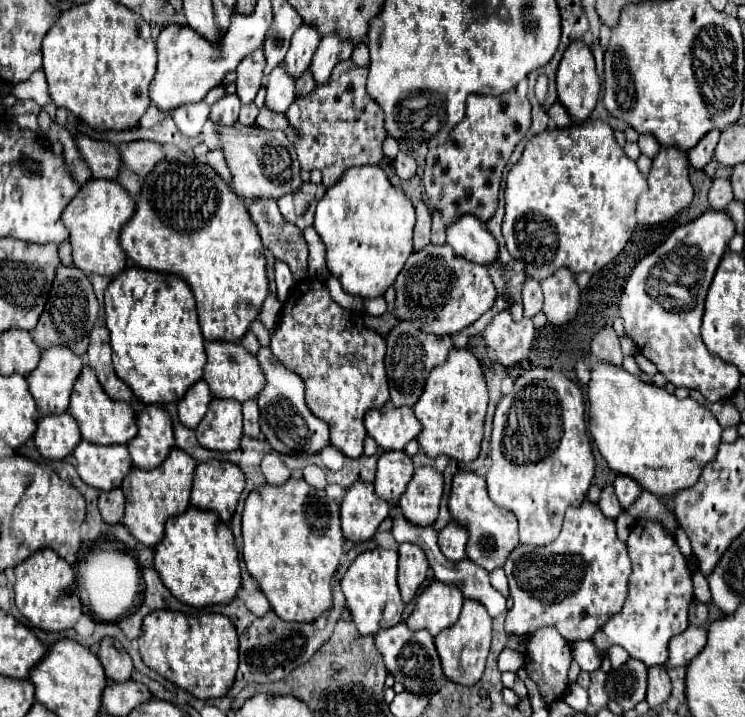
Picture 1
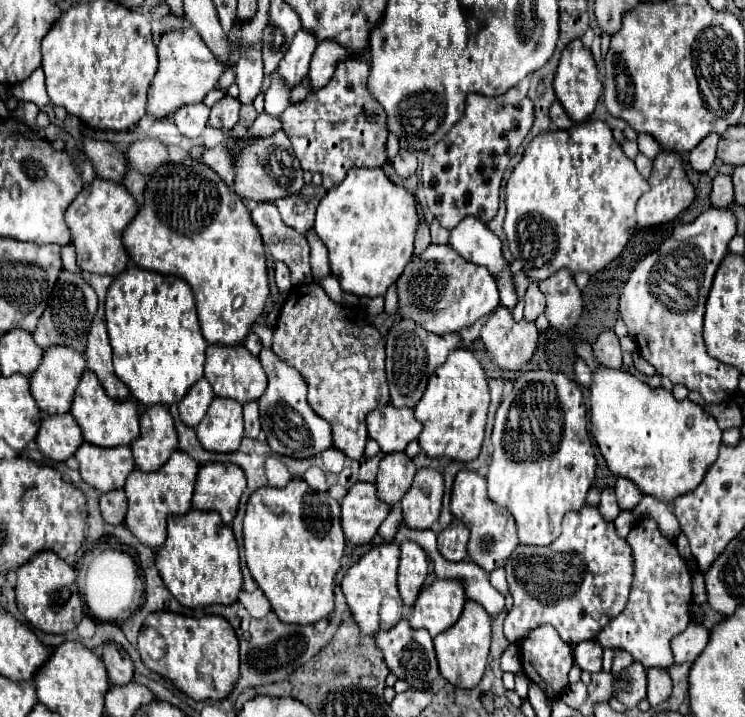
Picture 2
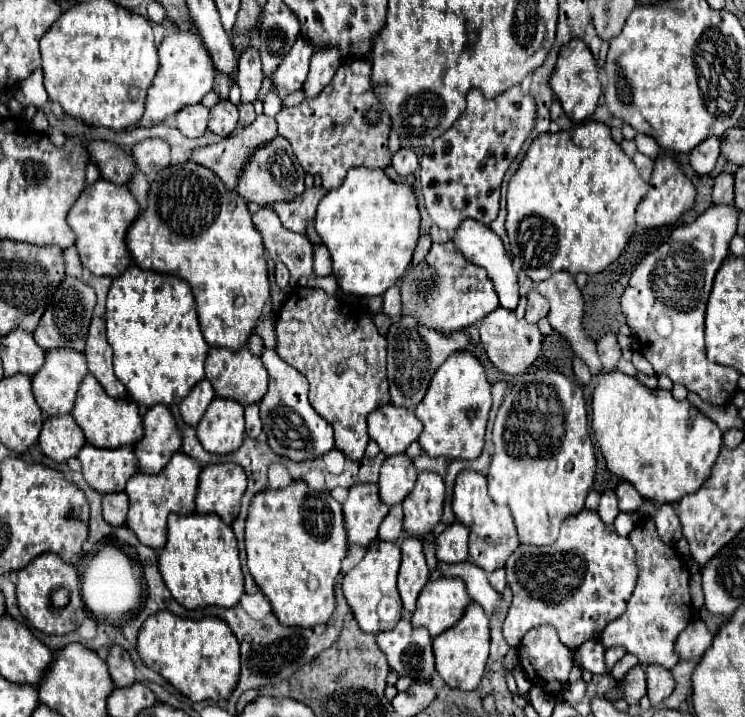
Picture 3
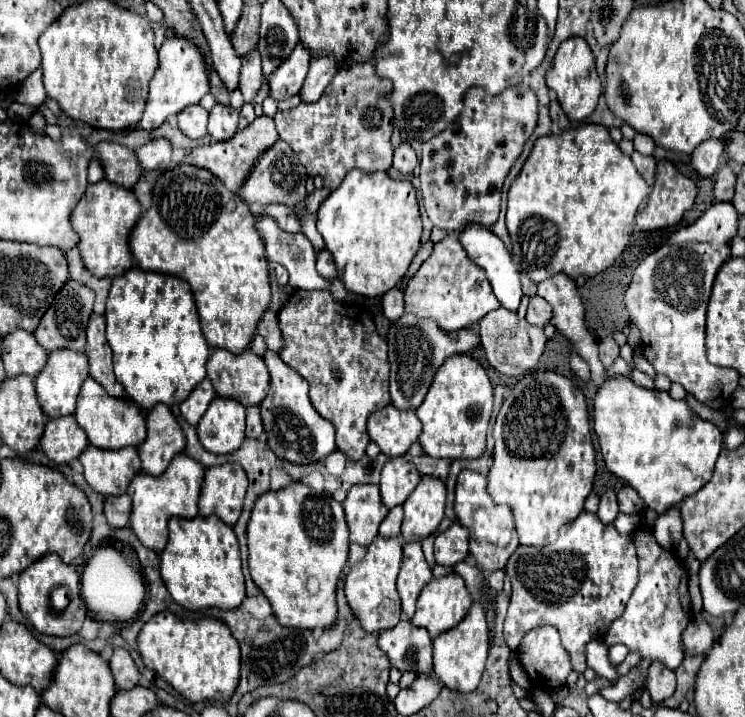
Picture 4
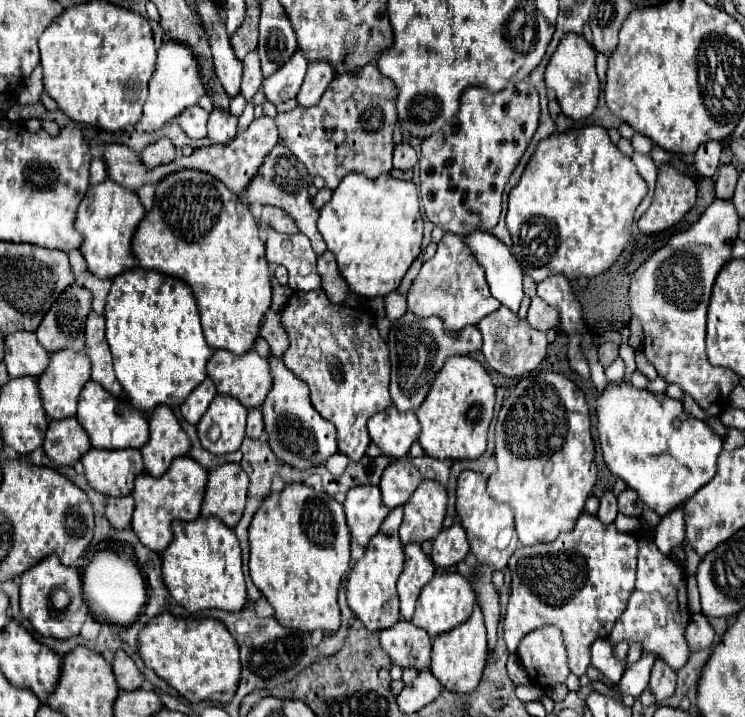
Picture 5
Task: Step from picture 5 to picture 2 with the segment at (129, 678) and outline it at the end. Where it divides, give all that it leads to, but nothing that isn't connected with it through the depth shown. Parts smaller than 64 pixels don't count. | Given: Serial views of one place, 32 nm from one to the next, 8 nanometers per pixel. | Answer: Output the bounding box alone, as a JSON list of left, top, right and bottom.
[102,644,134,686]

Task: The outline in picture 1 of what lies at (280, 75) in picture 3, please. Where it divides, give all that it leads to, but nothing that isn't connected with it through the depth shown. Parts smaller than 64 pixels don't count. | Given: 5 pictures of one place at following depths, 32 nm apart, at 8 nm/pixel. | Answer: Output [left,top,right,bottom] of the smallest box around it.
[282,24,320,80]

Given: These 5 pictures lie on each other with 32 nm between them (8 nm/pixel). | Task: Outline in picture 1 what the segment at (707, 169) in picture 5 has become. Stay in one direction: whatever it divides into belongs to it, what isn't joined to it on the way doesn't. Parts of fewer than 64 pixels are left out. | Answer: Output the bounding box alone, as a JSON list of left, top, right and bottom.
[688,132,720,170]

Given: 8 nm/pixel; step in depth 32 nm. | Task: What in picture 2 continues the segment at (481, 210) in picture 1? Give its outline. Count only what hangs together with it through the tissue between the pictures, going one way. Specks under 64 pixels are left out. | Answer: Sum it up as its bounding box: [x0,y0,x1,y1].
[422,88,534,230]

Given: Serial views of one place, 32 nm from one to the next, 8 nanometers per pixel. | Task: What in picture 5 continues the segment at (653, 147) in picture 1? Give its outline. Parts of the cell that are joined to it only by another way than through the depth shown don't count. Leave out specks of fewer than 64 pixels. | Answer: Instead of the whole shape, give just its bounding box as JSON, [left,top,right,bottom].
[630,134,652,154]

